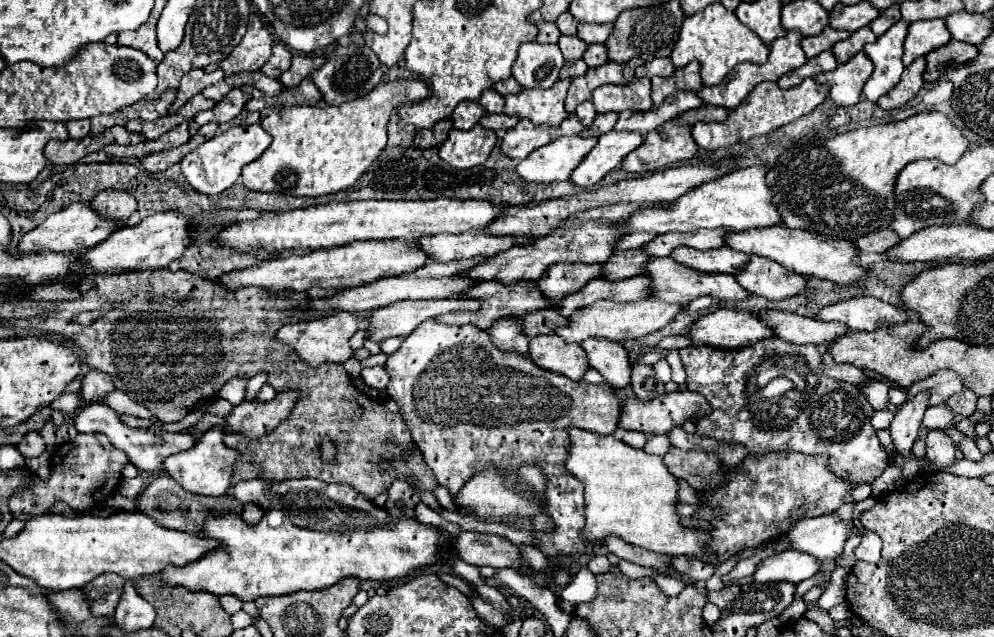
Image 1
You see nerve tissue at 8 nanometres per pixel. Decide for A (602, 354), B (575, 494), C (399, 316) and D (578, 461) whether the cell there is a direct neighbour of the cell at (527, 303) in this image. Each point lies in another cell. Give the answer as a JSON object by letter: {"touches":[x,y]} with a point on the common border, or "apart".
{"A":"apart","B":{"touches":[461,324]},"C":{"touches":[464,309]},"D":"apart"}

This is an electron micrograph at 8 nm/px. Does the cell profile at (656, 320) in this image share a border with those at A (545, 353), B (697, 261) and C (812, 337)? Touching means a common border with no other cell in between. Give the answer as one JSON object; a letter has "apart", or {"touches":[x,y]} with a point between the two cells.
{"A":{"touches":[564,339]},"B":"apart","C":"apart"}

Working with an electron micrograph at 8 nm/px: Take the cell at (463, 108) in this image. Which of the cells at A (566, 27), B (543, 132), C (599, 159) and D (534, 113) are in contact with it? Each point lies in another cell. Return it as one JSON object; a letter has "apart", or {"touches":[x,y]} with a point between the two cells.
{"A":"apart","B":"apart","C":"apart","D":"apart"}

